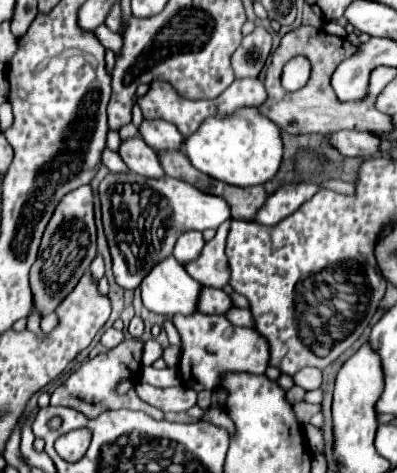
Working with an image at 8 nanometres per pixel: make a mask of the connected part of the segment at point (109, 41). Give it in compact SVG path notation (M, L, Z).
M102 24L102 28L96 30L96 32L98 32L98 38L102 40L102 44L104 44L106 48L112 48L116 54L122 52L122 36L120 36L120 34L110 32L110 30L106 28L106 24Z

